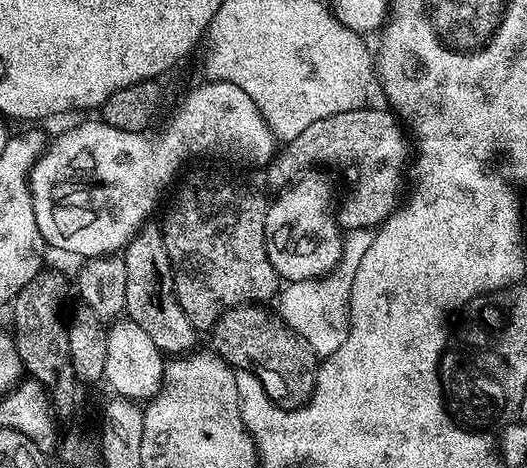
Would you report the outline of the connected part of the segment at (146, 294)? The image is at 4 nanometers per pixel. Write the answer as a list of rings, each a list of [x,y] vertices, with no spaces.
[[[160,224],[141,225],[129,240],[129,244],[125,246],[123,258],[127,269],[124,316],[139,323],[139,327],[143,327],[147,335],[151,335],[151,343],[155,343],[155,347],[159,347],[162,354],[183,355],[192,350],[196,346],[193,344],[196,343],[199,333],[193,328],[191,319],[183,315],[183,307],[179,307],[179,299],[175,295],[171,259],[167,259]]]

